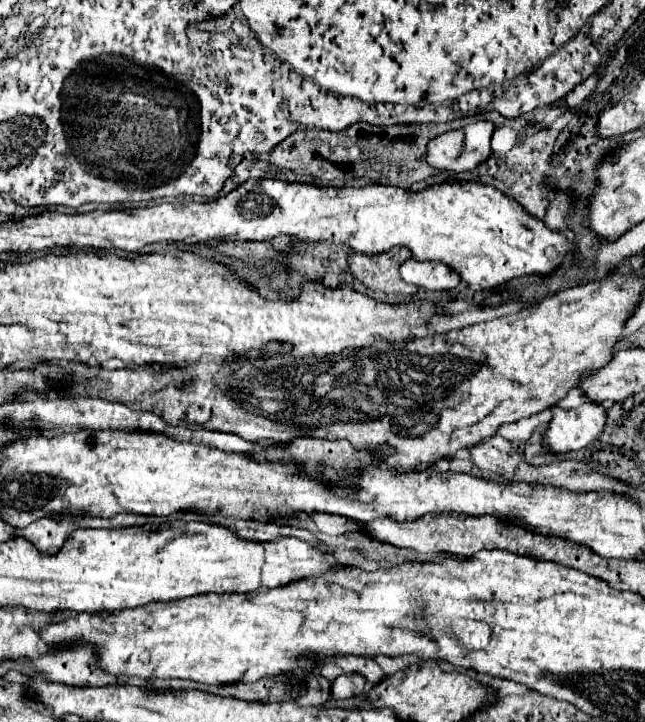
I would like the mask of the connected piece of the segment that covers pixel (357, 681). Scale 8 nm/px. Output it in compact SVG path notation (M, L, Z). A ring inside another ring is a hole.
M348 673L340 675L332 681L332 699L350 699L364 691L366 679L360 673Z

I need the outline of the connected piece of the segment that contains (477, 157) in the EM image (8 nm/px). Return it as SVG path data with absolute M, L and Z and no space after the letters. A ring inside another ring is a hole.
M476 121L462 129L446 131L428 143L428 163L440 171L470 171L492 155L492 121Z

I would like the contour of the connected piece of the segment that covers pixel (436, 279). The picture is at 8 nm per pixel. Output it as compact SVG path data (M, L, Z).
M408 259L400 265L400 277L422 289L454 289L460 283L460 275L444 263L420 263Z

